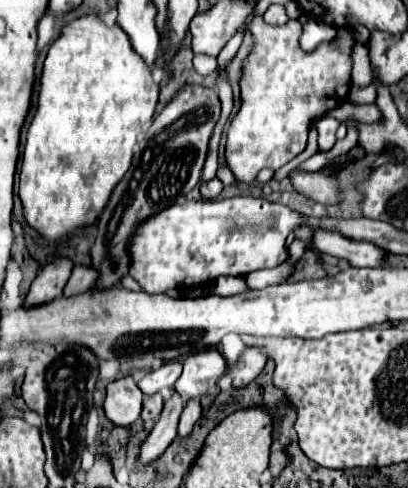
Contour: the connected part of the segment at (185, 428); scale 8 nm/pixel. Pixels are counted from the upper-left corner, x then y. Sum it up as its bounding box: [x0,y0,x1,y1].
[179,400,201,436]

